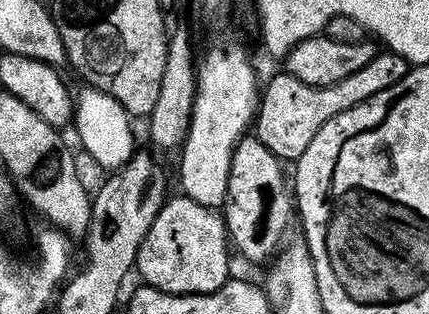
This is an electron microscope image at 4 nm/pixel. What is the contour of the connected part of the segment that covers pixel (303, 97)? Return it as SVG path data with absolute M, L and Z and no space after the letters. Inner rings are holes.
M390 50L376 51L375 57L361 66L361 70L349 74L349 78L341 78L341 82L333 86L309 86L293 78L286 70L279 70L264 88L262 85L257 111L253 116L253 135L265 142L265 146L269 146L269 150L280 161L299 160L301 154L305 154L305 146L313 142L317 130L321 130L329 118L365 102L365 98L373 98L373 94L381 94L381 90L389 90L389 86L401 82L408 71L407 60Z

